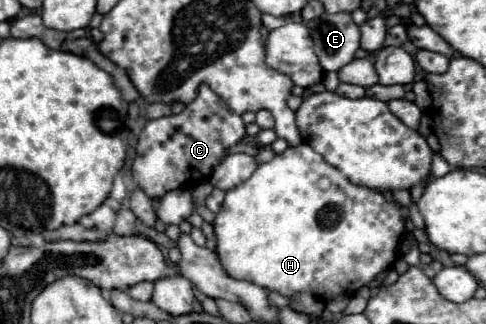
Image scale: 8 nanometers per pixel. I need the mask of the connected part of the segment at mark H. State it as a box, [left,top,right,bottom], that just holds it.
[215,143,405,301]

